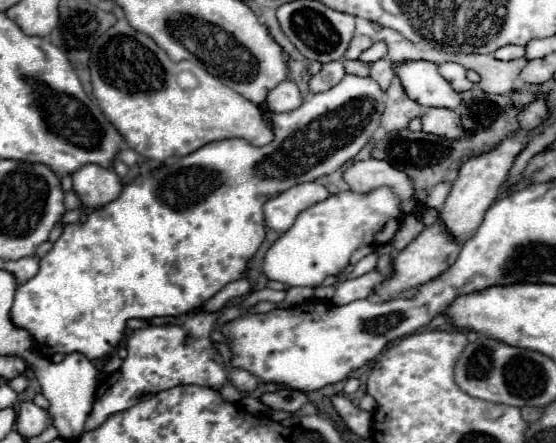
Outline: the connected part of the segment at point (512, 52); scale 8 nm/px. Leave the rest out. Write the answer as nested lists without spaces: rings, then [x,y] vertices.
[[[503,46],[503,48],[495,50],[493,56],[495,56],[497,60],[513,60],[513,58],[525,56],[525,48],[523,48],[523,46]]]

